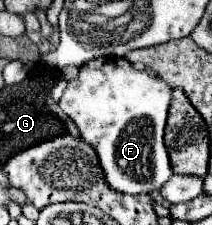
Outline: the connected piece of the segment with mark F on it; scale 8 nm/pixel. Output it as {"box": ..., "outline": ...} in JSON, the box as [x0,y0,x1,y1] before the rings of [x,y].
{"box":[62,57,174,195],"outline":[[[122,57],[92,59],[86,65],[82,65],[78,77],[68,83],[62,95],[62,111],[76,123],[82,141],[90,143],[96,149],[100,157],[100,165],[106,173],[106,181],[114,191],[130,193],[130,195],[152,193],[172,177],[172,167],[164,145],[164,127],[168,119],[172,91],[174,89],[168,83],[164,83],[160,77],[154,77],[148,71],[134,69]]]}

